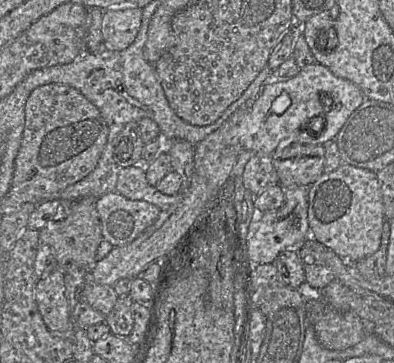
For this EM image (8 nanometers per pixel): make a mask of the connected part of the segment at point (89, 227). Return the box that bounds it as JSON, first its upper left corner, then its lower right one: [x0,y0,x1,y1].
[39,197,103,271]

